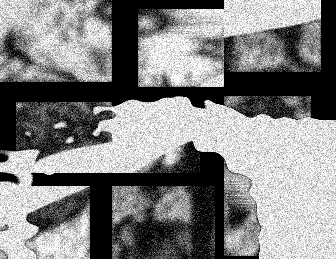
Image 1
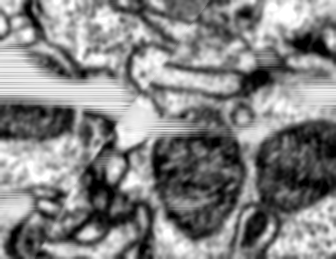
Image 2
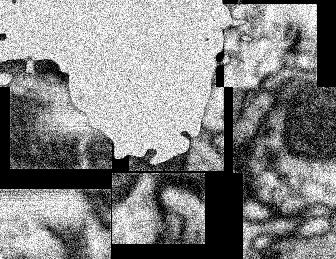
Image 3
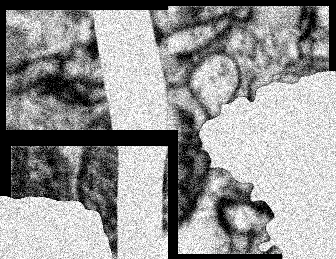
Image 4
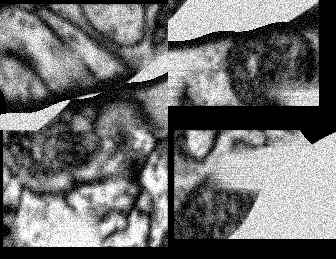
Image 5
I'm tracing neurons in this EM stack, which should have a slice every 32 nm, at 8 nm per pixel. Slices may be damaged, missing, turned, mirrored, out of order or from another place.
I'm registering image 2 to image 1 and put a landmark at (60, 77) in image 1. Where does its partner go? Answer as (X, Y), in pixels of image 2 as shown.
(64, 53)

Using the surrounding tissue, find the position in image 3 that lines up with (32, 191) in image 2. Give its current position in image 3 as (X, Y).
(335, 211)

